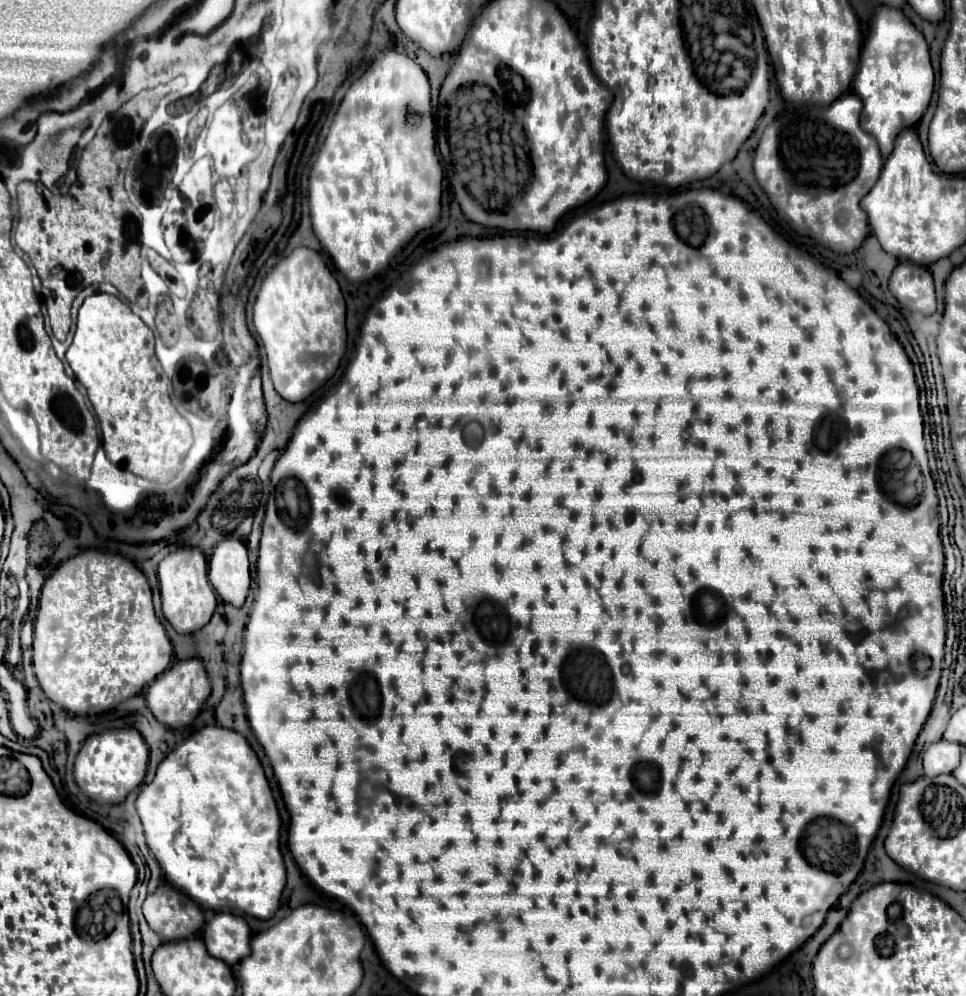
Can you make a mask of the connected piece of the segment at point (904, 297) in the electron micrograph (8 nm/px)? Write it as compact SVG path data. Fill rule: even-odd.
M900 262L890 276L888 288L892 296L900 302L900 306L908 308L910 312L936 312L934 282L928 268L918 266L914 262Z

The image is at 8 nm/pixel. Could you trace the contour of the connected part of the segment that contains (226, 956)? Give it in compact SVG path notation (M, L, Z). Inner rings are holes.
M220 912L210 922L206 922L202 940L212 956L234 966L244 956L248 956L250 928L242 916Z

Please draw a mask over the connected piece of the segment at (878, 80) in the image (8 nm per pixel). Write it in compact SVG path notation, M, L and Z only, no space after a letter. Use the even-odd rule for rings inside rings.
M880 6L874 12L852 88L864 102L860 126L876 138L882 156L888 156L896 134L906 126L914 126L922 118L934 90L934 70L926 40L900 10Z

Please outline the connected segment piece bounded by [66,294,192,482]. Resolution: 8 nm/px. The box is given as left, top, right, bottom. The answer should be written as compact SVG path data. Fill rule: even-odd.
M92 294L78 310L76 332L70 348L66 350L66 360L78 382L88 392L102 428L102 446L108 460L146 480L164 482L168 476L172 476L192 446L192 430L170 402L170 382L154 354L152 330L116 296Z

